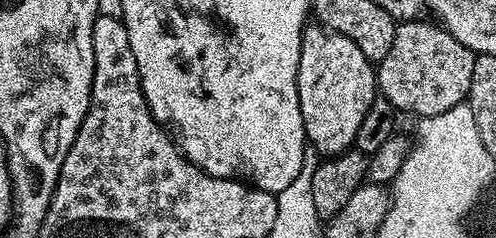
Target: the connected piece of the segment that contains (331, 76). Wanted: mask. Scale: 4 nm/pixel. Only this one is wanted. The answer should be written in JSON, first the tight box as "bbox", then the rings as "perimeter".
{"bbox":[296,25,378,157],"perimeter":[[[307,25],[302,30],[296,85],[307,144],[315,147],[322,157],[333,157],[351,150],[360,121],[364,121],[364,113],[368,113],[378,91],[375,64],[360,53],[360,45],[321,25]]]}

